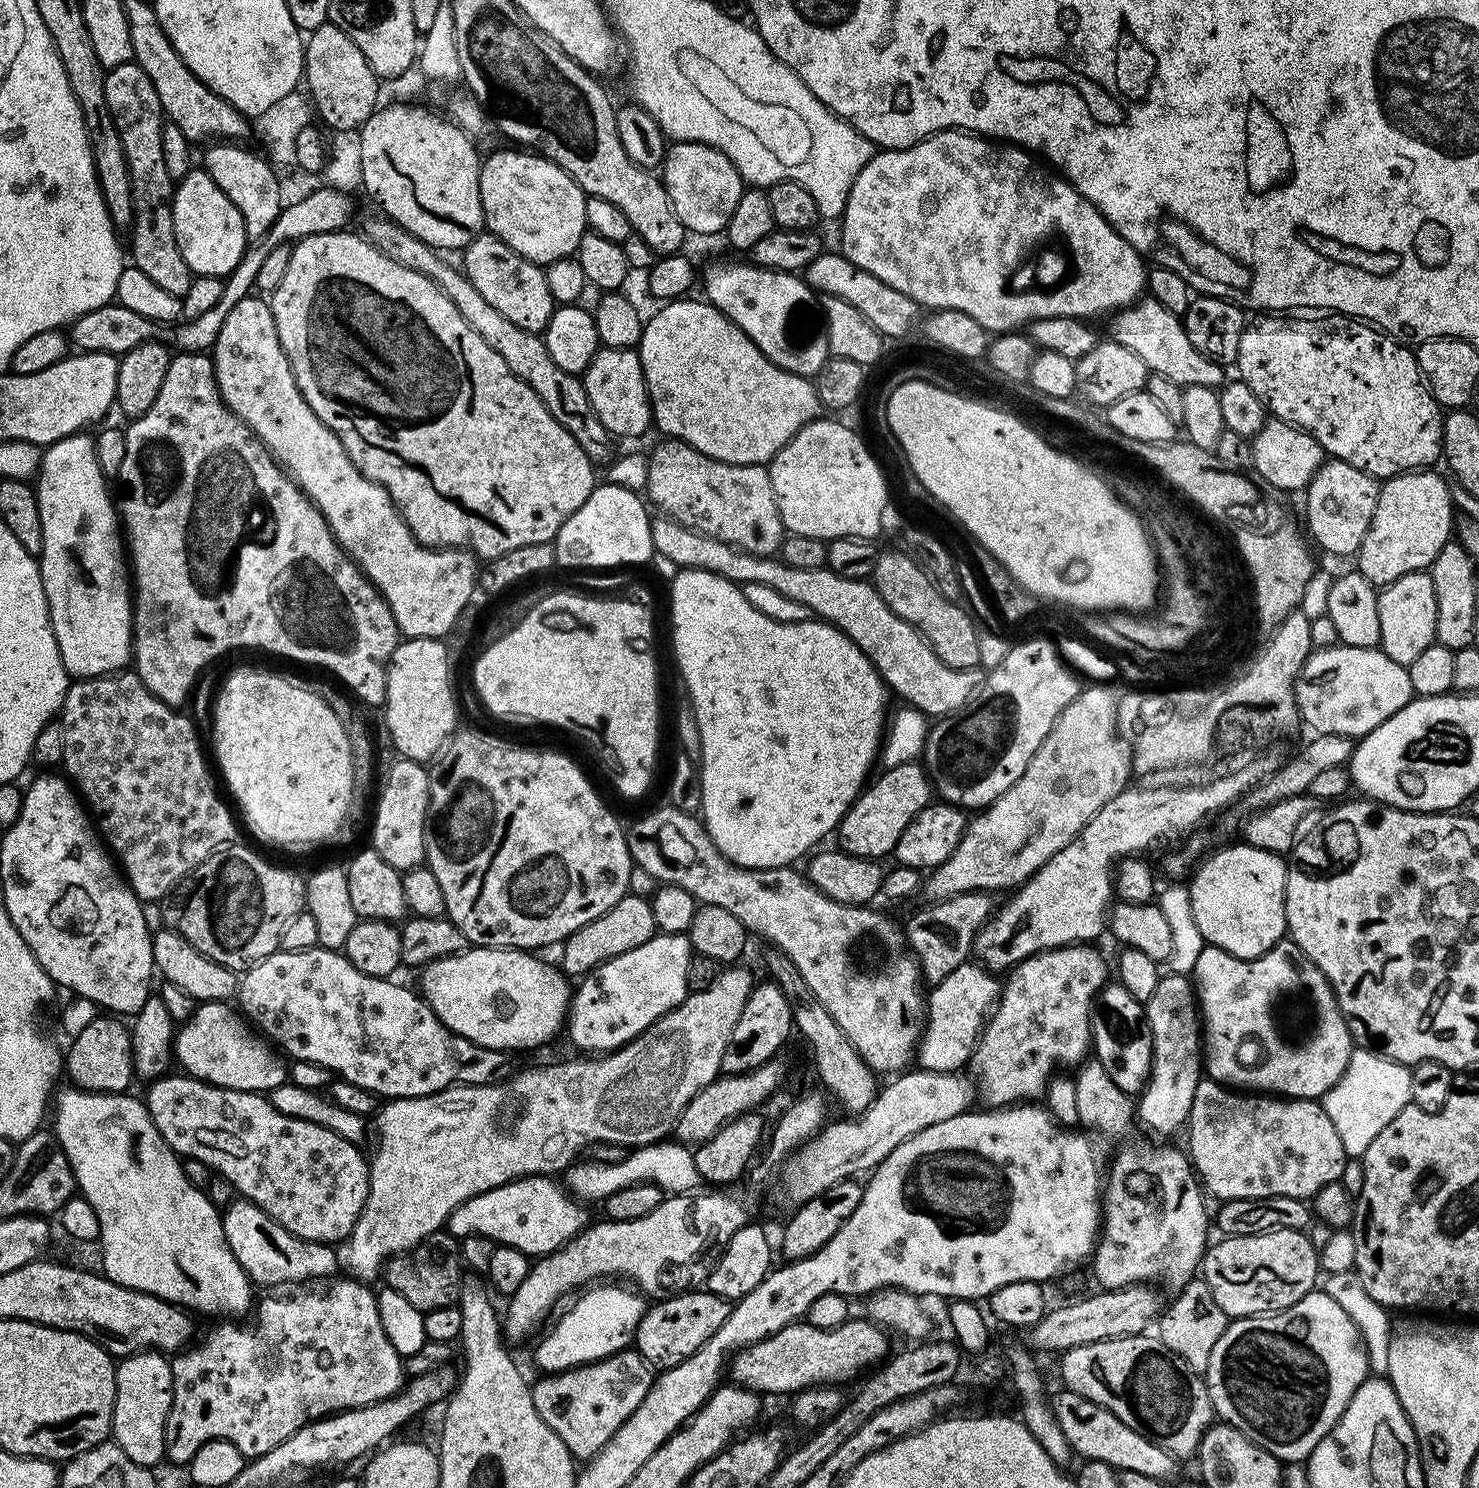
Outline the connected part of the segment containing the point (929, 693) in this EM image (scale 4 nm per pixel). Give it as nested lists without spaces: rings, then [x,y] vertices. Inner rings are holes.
[[[656,518],[651,521],[653,546],[657,557],[664,556],[660,558],[669,564],[675,564],[677,569],[697,568],[698,570],[706,570],[710,574],[718,574],[722,578],[731,580],[733,584],[741,586],[760,584],[763,588],[769,588],[778,594],[782,594],[782,598],[786,598],[789,604],[793,606],[801,604],[802,607],[809,608],[812,611],[809,613],[813,617],[841,628],[860,647],[862,654],[866,654],[866,658],[870,658],[870,662],[876,668],[877,674],[883,678],[885,685],[895,695],[897,692],[904,699],[905,705],[915,708],[917,712],[924,713],[925,717],[948,716],[950,713],[963,708],[964,703],[984,683],[986,672],[983,667],[951,668],[946,666],[946,662],[942,662],[942,658],[938,658],[938,654],[934,654],[934,650],[920,635],[920,631],[914,626],[910,626],[910,622],[898,618],[898,614],[894,614],[894,610],[890,610],[890,606],[886,606],[886,602],[878,594],[875,583],[868,580],[842,578],[827,566],[814,569],[796,569],[794,566],[784,563],[780,558],[755,556],[749,552],[741,552],[739,548],[726,543],[725,540],[719,540],[713,536],[701,536],[700,533],[685,528],[676,520],[671,518],[660,519],[664,520]]]

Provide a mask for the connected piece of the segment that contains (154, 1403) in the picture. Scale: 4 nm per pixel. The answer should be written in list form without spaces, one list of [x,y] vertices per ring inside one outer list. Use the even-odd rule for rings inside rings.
[[[151,1350],[135,1352],[133,1356],[123,1357],[116,1364],[116,1397],[112,1415],[111,1439],[134,1462],[144,1468],[155,1469],[159,1460],[165,1459],[164,1435],[166,1422],[172,1405],[172,1365],[167,1355]]]

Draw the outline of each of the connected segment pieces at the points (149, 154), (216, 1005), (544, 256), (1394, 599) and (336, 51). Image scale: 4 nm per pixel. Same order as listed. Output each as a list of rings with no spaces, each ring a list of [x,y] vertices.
[[[129,62],[114,66],[104,73],[106,106],[110,106],[114,125],[121,136],[122,150],[128,160],[132,180],[132,198],[135,201],[135,221],[130,228],[132,234],[132,256],[135,267],[154,278],[162,290],[183,298],[191,288],[194,276],[176,245],[174,222],[172,221],[172,193],[174,181],[166,172],[162,154],[162,136],[166,123],[160,111],[158,94],[150,74],[142,66]]]
[[[212,1002],[207,1008],[208,1020],[185,1020],[174,1036],[175,1063],[180,1063],[187,1075],[219,1088],[261,1094],[270,1094],[289,1079],[289,1069],[277,1049],[257,1035],[249,1021],[231,1003]]]
[[[516,150],[520,152],[492,152],[489,156],[483,157],[480,165],[480,197],[482,198],[482,210],[484,211],[484,222],[487,231],[491,235],[496,236],[507,248],[513,248],[517,256],[526,258],[532,264],[547,266],[561,260],[567,256],[572,256],[576,249],[580,246],[580,239],[584,237],[588,228],[586,222],[586,194],[574,182],[574,178],[570,178],[570,174],[566,174],[555,162],[545,158],[540,154],[533,154],[528,150]]]
[[[1427,571],[1402,574],[1394,582],[1379,589],[1378,630],[1380,631],[1379,649],[1394,662],[1407,666],[1426,650],[1426,646],[1436,643],[1438,626],[1438,598],[1434,598],[1434,582]]]
[[[325,22],[307,37],[304,80],[311,92],[309,95],[317,115],[319,112],[333,131],[359,129],[380,102],[380,78],[374,75],[353,39],[331,22]]]

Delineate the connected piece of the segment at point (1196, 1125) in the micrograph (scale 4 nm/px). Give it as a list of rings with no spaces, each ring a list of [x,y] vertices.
[[[1202,1078],[1194,1090],[1194,1102],[1188,1115],[1186,1133],[1188,1132],[1187,1155],[1192,1161],[1193,1169],[1209,1197],[1217,1196],[1217,1201],[1237,1200],[1238,1198],[1270,1198],[1271,1196],[1285,1196],[1286,1198],[1298,1198],[1307,1201],[1315,1196],[1322,1186],[1337,1183],[1344,1169],[1344,1147],[1342,1138],[1338,1138],[1338,1130],[1334,1130],[1334,1122],[1326,1114],[1323,1103],[1315,1100],[1293,1100],[1291,1098],[1277,1098],[1272,1094],[1245,1094],[1240,1090],[1216,1083],[1215,1080]]]

